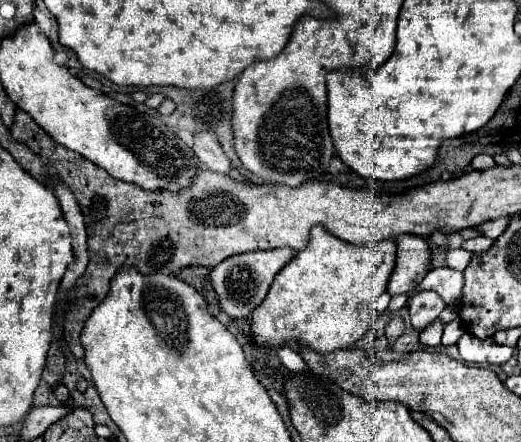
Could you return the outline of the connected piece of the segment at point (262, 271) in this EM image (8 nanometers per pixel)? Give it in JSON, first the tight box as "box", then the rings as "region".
{"box":[210,247,296,319],"region":[[[288,247],[268,249],[268,251],[252,251],[252,253],[238,253],[224,259],[210,271],[212,287],[218,295],[220,309],[228,313],[232,319],[246,319],[266,297],[276,273],[294,259],[296,251]]]}

